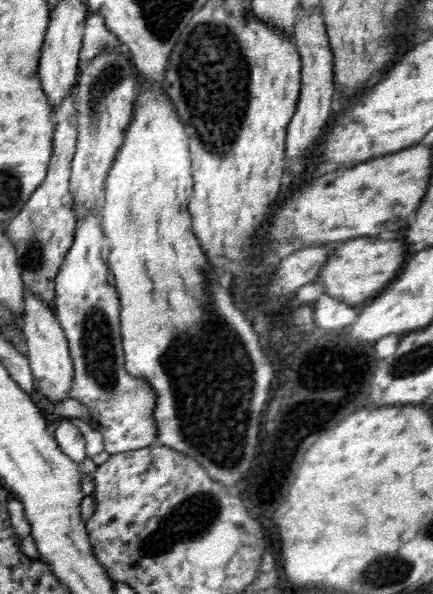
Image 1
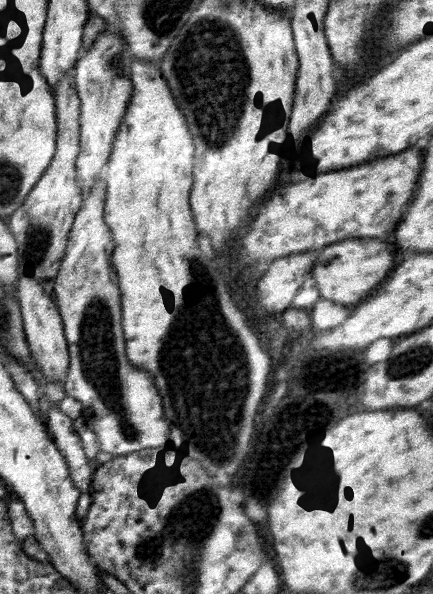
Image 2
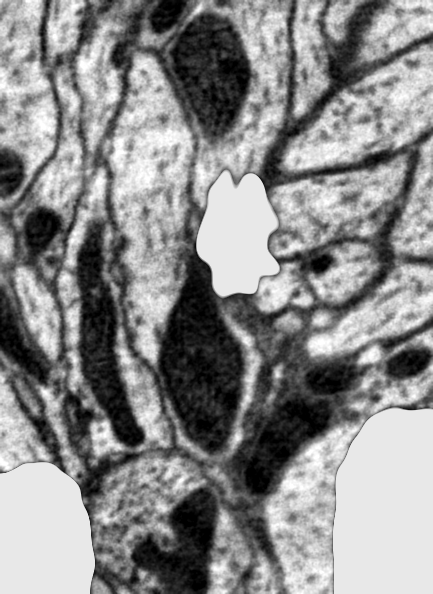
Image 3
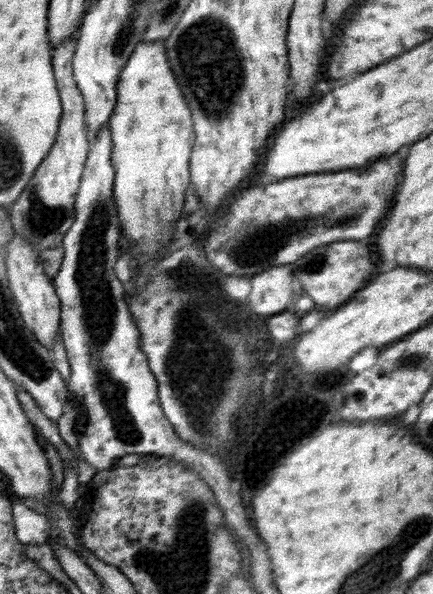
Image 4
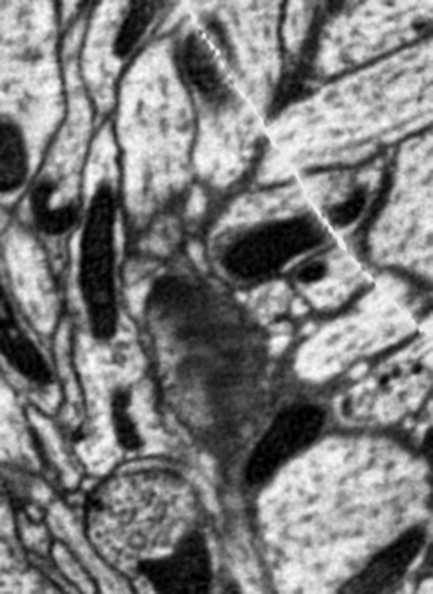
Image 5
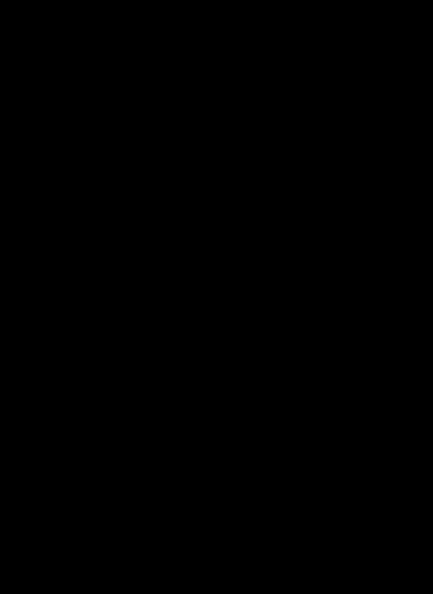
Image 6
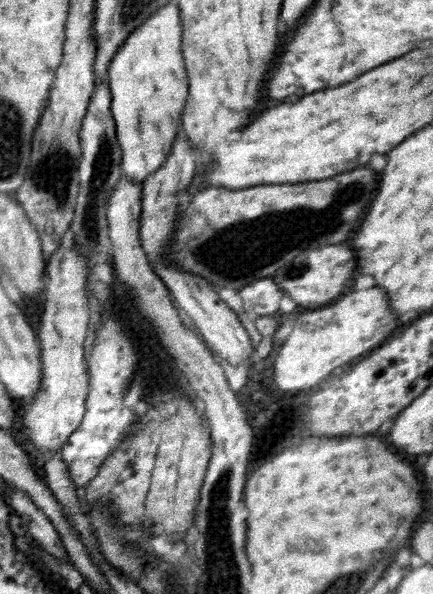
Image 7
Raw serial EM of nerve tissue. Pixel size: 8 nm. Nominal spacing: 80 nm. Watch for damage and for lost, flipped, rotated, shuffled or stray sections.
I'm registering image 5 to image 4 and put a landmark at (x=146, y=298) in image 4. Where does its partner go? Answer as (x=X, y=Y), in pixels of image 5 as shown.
(x=150, y=303)

